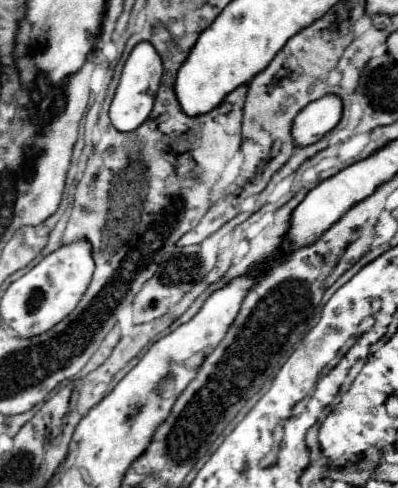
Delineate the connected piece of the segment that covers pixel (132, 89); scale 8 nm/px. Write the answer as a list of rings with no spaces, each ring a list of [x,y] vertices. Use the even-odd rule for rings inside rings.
[[[150,42],[136,44],[122,68],[120,84],[118,84],[118,90],[110,104],[110,120],[116,130],[132,132],[150,116],[154,98],[156,98],[156,90],[160,86],[160,78],[162,78],[162,60],[160,60],[158,52],[154,50],[154,46]]]

